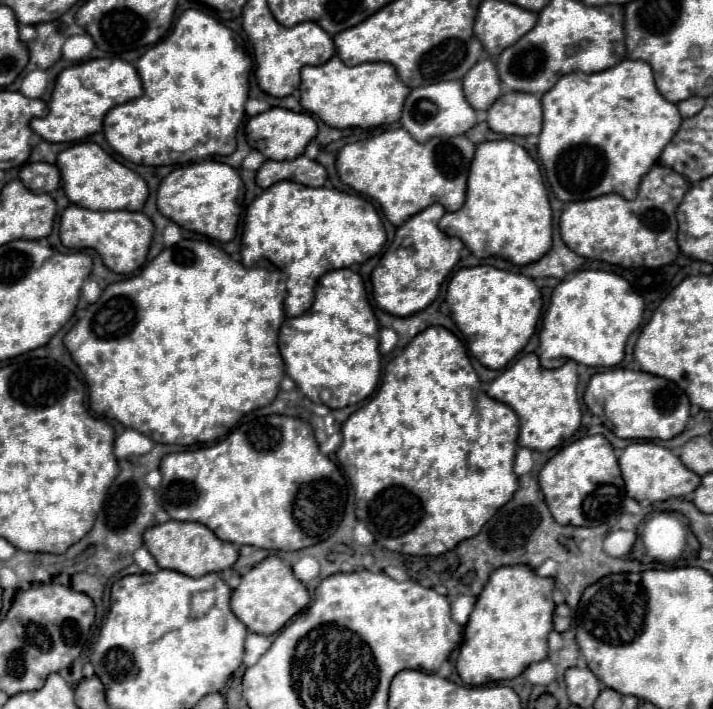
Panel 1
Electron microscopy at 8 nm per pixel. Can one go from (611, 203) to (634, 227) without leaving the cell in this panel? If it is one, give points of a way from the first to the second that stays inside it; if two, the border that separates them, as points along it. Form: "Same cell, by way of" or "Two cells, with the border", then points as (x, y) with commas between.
Same cell, by way of (620, 203), (628, 228)

